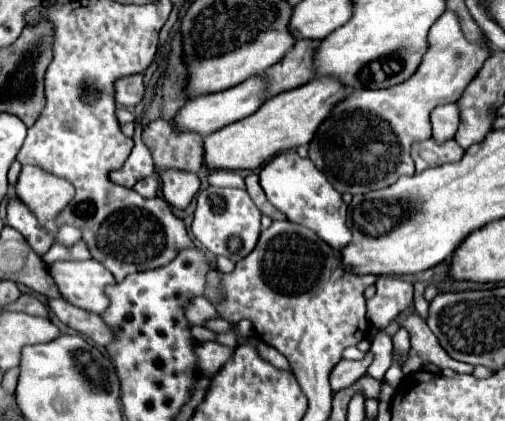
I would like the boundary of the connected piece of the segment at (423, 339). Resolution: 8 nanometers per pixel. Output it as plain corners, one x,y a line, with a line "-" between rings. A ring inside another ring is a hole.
409,314
407,318
399,320
399,326
409,332
411,342
408,359
402,367
404,375
420,371
421,366
429,362
435,364
439,370
453,370
457,374
469,374
473,370
471,364
451,360
447,352
443,352
435,334
429,330
421,316

